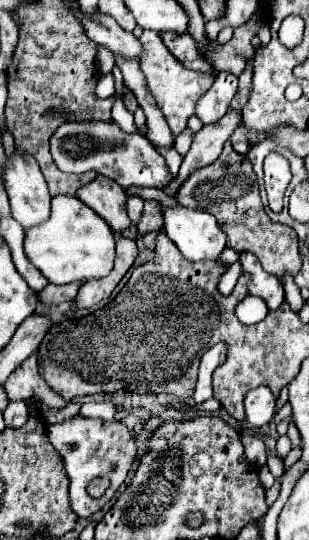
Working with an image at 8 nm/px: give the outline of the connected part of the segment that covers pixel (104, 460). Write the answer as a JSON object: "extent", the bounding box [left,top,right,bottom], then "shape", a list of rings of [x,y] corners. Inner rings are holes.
{"extent":[47,415,137,517],"shape":[[[75,415],[63,423],[55,423],[47,427],[51,445],[59,451],[65,471],[71,479],[69,487],[69,501],[77,517],[91,517],[95,511],[103,509],[107,501],[117,493],[117,489],[125,483],[129,469],[137,457],[137,445],[131,435],[131,431],[121,421],[101,421],[101,419],[87,419],[81,415]],[[93,477],[109,477],[111,487],[101,499],[91,499],[87,495],[87,483]]]}

